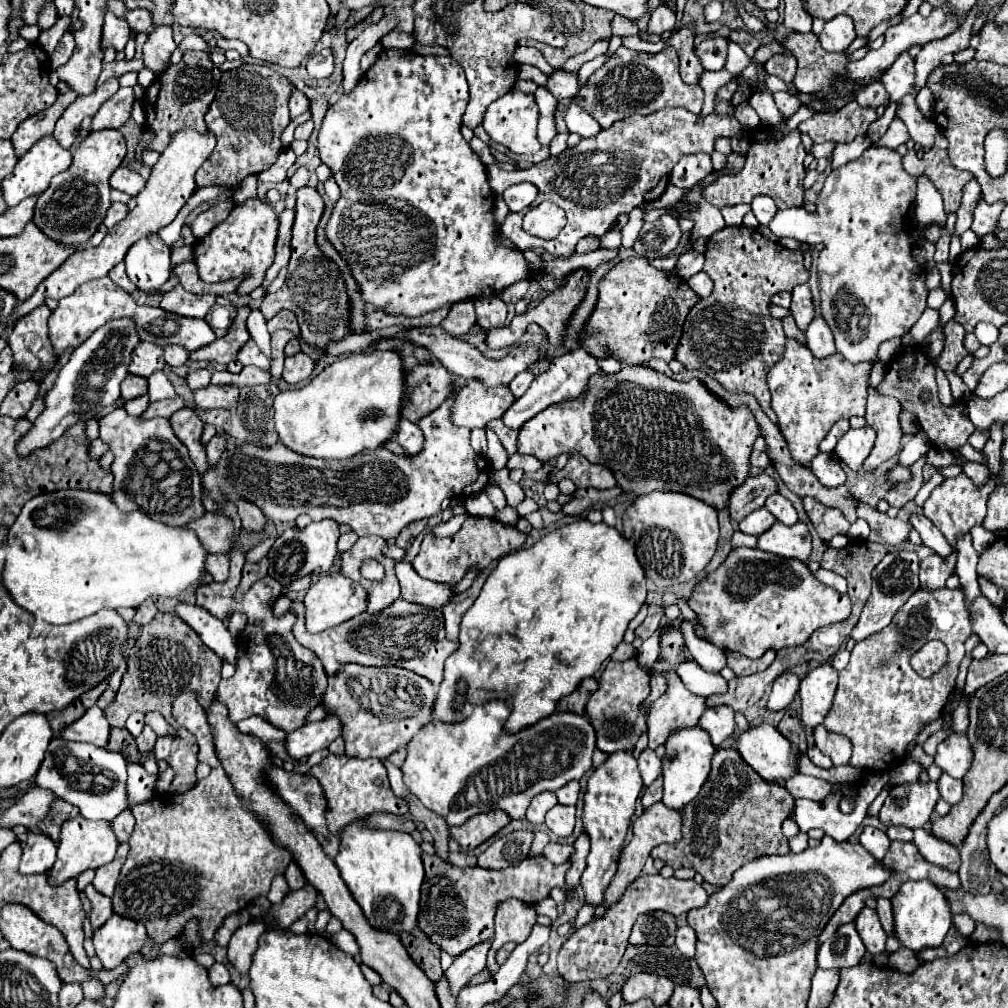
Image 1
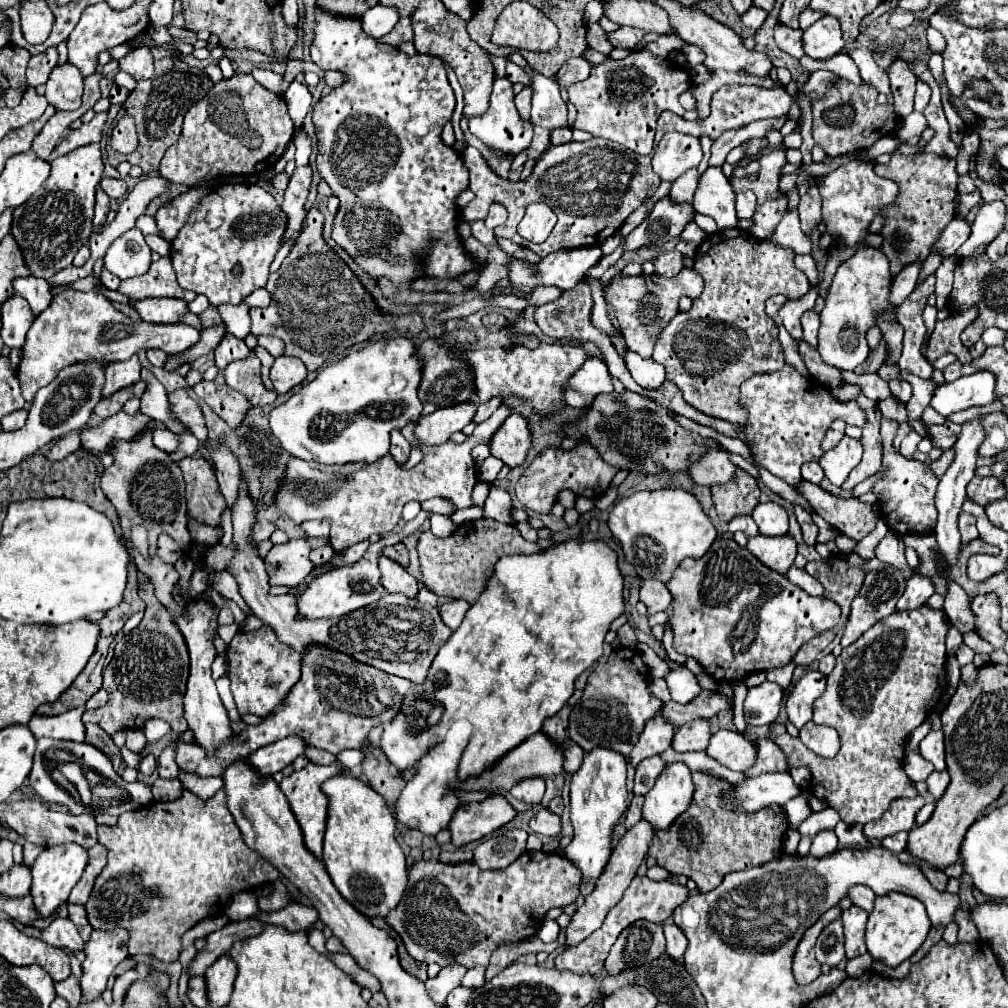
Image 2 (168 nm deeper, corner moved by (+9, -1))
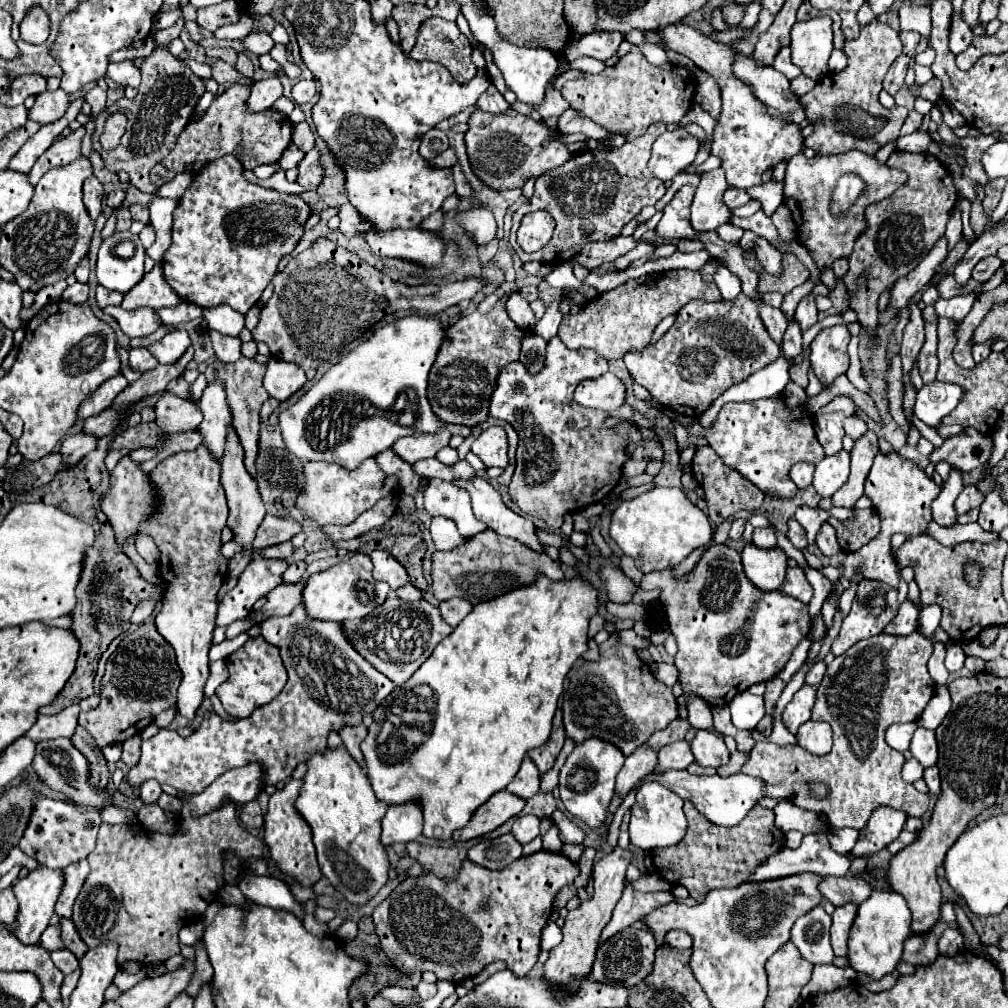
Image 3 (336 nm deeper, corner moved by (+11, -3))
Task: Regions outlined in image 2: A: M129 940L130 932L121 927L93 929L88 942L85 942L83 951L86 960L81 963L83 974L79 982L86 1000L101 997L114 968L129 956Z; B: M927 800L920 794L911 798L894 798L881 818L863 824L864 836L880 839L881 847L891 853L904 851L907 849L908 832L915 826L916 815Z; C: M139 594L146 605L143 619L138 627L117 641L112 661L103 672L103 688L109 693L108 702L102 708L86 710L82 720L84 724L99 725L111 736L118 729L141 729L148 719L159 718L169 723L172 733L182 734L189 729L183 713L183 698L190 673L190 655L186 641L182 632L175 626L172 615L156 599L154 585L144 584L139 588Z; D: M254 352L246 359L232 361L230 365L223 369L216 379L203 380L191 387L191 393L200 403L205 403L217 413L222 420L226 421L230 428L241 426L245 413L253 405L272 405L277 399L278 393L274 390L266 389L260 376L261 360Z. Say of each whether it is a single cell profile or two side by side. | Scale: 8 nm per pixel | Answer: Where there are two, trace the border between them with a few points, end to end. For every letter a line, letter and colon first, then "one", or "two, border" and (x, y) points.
A: one
B: two, border (907, 832), (901, 830), (880, 839)
C: one
D: two, border (221, 371), (225, 382), (238, 393), (241, 393), (251, 405)

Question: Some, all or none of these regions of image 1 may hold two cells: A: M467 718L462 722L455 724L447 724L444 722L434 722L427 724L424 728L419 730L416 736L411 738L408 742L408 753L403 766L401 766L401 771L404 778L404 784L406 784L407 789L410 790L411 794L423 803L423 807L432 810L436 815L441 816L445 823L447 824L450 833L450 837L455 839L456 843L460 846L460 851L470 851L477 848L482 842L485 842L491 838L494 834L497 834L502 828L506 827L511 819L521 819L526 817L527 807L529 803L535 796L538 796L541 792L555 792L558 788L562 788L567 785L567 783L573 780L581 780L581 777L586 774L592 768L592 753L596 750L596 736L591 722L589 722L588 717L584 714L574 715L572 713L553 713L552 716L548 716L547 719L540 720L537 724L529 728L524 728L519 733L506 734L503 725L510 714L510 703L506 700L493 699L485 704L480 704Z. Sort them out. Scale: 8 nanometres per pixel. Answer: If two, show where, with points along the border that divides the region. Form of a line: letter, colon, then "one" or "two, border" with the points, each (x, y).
A: two, border (511, 818), (503, 809), (495, 808), (471, 815), (463, 823), (449, 828)

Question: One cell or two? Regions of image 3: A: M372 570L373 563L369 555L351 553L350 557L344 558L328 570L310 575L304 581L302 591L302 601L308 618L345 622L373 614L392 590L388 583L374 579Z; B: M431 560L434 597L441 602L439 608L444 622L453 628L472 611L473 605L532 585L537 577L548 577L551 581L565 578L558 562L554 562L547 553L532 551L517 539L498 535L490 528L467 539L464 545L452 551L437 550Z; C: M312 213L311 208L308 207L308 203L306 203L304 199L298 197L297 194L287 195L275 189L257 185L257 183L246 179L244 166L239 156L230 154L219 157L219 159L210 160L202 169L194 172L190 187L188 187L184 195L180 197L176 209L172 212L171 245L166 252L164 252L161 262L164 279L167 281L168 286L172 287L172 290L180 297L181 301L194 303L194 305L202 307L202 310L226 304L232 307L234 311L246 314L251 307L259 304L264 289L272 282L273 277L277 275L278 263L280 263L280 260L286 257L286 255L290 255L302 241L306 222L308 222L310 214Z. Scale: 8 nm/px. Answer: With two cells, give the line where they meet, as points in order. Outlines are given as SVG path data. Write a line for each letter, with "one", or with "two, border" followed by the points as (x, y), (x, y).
A: one
B: two, border (441, 602), (448, 598), (460, 597), (473, 604)
C: one

